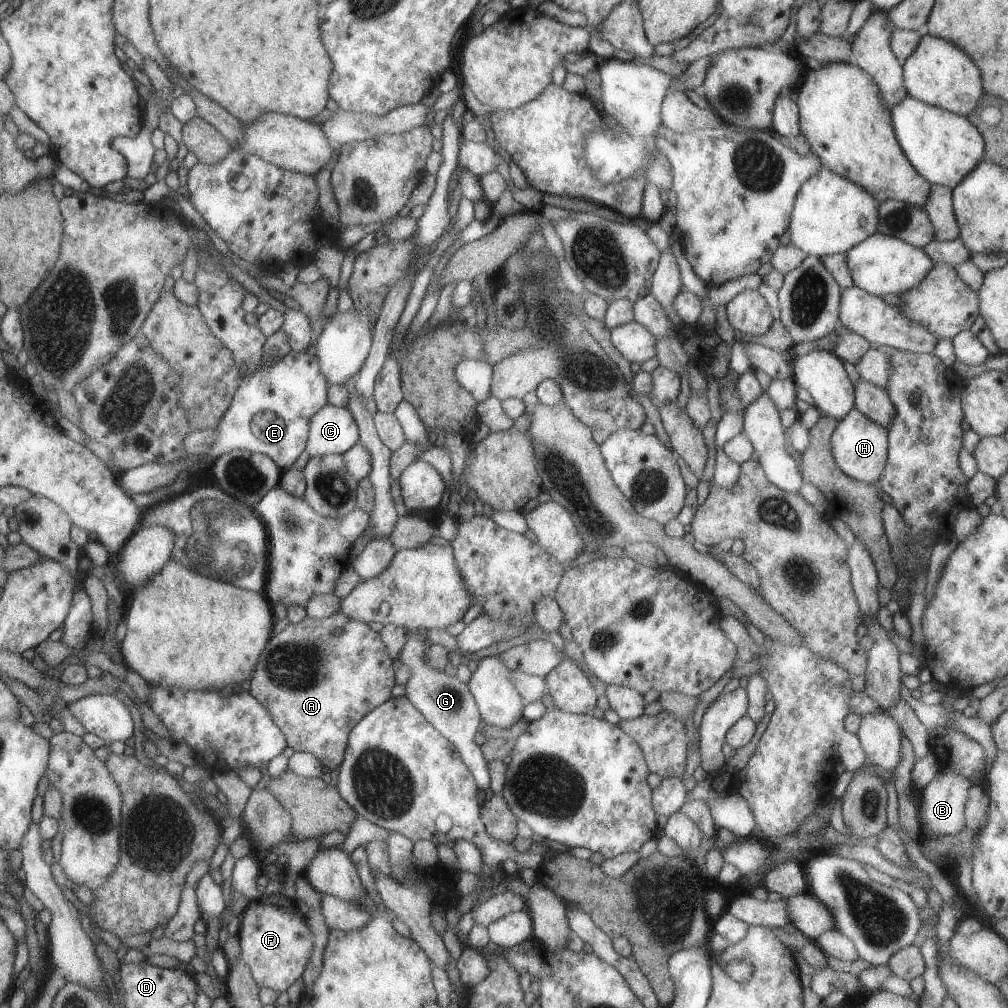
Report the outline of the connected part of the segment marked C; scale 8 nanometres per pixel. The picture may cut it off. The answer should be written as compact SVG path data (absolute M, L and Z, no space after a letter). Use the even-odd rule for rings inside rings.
M324 405L308 423L304 451L309 457L343 454L358 442L355 420L345 407Z

